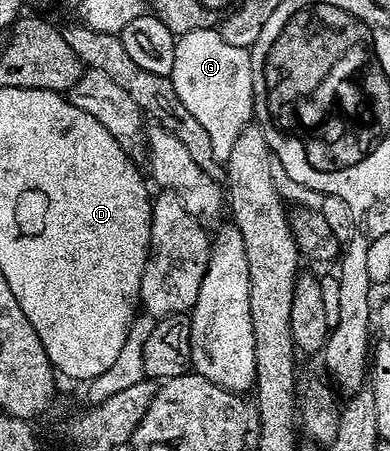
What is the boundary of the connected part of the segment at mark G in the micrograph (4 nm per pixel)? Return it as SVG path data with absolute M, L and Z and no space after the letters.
M197 28L177 38L175 62L169 75L177 97L212 139L215 160L224 163L254 110L250 52L225 43L219 30Z

